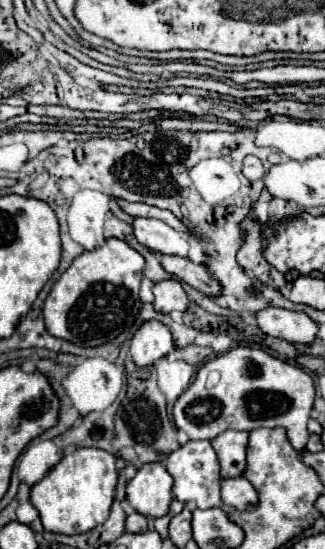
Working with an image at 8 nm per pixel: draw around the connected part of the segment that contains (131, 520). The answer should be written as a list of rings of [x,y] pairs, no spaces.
[[[132,513],[130,517],[126,517],[126,531],[128,533],[144,533],[146,531],[146,517],[140,513]]]

